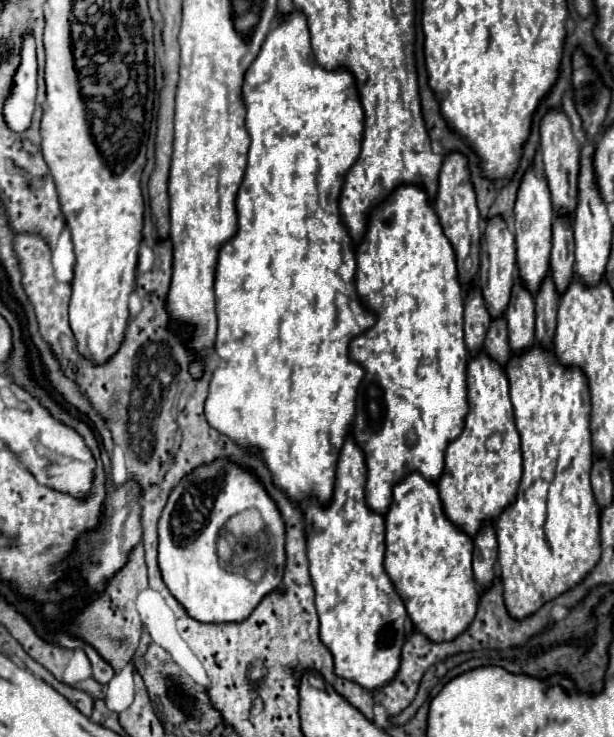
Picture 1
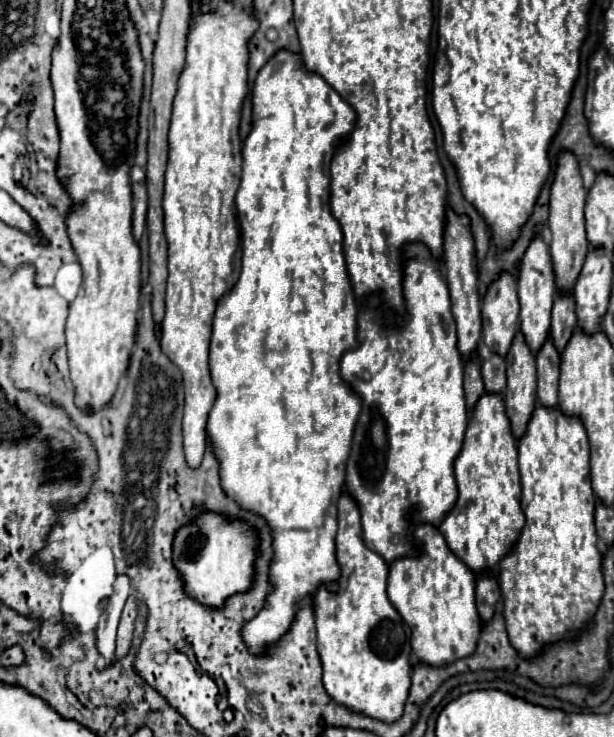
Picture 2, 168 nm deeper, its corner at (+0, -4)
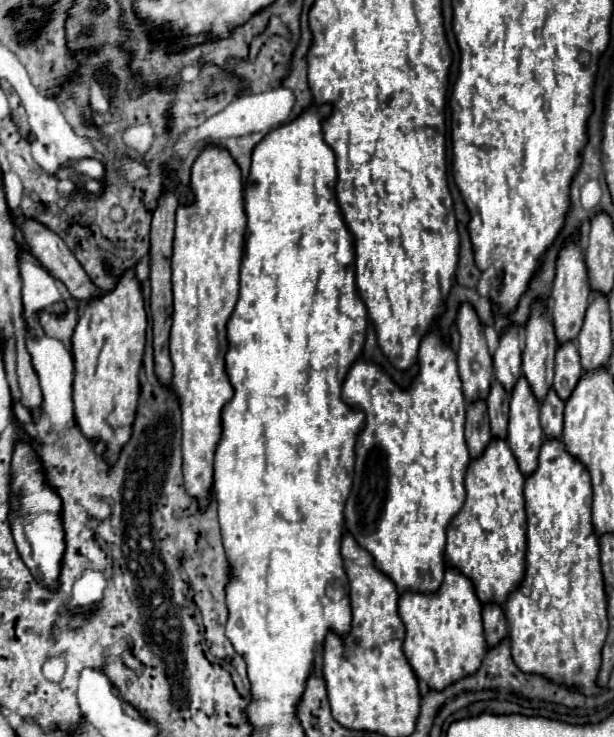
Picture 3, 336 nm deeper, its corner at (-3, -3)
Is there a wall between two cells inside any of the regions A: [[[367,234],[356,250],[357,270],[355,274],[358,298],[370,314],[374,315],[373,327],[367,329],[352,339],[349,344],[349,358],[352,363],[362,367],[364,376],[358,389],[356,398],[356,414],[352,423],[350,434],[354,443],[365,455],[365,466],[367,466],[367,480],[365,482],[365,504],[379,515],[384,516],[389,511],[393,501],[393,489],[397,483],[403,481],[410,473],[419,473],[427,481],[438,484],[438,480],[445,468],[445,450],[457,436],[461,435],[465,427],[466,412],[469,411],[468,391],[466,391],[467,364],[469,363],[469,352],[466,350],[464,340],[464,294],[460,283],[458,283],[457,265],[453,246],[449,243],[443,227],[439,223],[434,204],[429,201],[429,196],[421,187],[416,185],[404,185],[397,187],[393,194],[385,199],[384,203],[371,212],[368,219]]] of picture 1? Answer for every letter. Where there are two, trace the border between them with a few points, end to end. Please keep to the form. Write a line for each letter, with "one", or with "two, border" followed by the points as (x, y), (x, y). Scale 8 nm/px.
A: one

